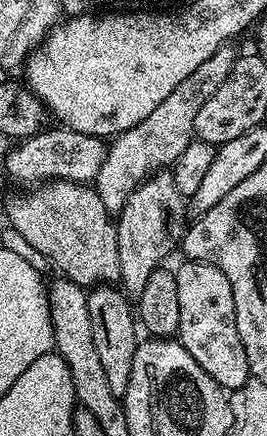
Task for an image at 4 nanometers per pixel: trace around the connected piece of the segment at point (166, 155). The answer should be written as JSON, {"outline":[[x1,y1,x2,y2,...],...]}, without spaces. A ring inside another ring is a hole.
{"outline":[[229,43,222,45,219,51,215,51,215,55,211,55,211,59,199,63,199,67,195,67,195,71,191,71,191,75,187,75,187,79,183,79,144,121,118,134,108,144,104,161,94,177,93,187,109,212,120,212,127,199,147,176,172,166,187,147,187,143,195,139,195,115,199,115,199,107,203,107,203,103,207,103,207,99,215,95,219,83,223,83,223,79,231,75,233,62,239,56,238,50,233,50,233,47]]}

